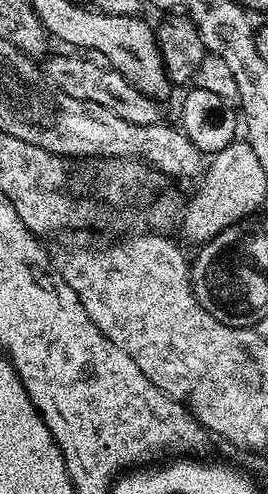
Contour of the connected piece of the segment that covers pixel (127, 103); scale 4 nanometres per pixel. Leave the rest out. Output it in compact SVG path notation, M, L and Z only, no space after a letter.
M77 52L67 53L69 54L57 54L54 58L44 59L43 73L52 86L67 92L67 96L75 96L75 100L80 102L99 104L107 108L107 112L115 112L115 116L123 116L123 120L131 120L133 124L155 124L162 121L162 103L149 95L144 95L112 66L100 61L92 62L92 57L82 56Z

